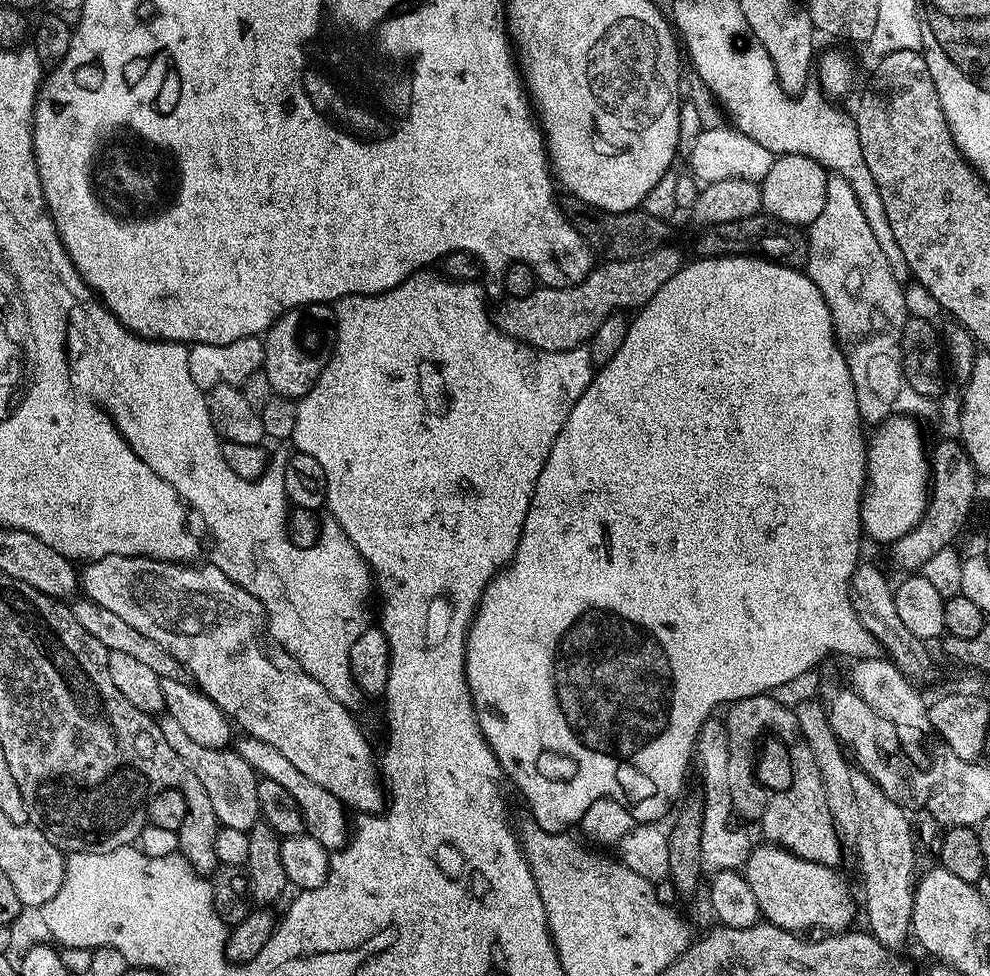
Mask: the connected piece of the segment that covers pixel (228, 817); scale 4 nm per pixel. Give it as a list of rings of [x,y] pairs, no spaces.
[[[166,714],[159,717],[158,727],[166,742],[170,742],[170,750],[174,750],[174,754],[178,754],[179,758],[190,766],[195,777],[202,782],[219,823],[223,827],[233,827],[234,830],[245,833],[253,828],[258,823],[260,808],[256,790],[258,776],[249,764],[236,751],[227,747],[211,749],[194,742],[186,734],[186,730],[182,730],[182,726],[178,726],[178,722],[174,722],[174,718]]]

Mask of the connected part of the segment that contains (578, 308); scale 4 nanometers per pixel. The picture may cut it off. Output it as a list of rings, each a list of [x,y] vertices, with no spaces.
[[[665,246],[633,260],[609,259],[601,268],[600,265],[593,267],[588,277],[573,288],[537,286],[528,296],[509,299],[509,304],[494,312],[495,327],[521,345],[542,352],[565,352],[587,345],[594,330],[598,330],[606,318],[628,310],[624,308],[643,308],[680,269],[680,252],[672,247]]]

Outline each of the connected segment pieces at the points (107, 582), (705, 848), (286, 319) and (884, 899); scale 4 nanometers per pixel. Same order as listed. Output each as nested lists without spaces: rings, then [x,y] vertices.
[[[107,556],[101,560],[87,561],[81,568],[78,572],[78,584],[82,592],[84,588],[83,595],[87,599],[93,600],[98,606],[106,606],[106,610],[118,614],[118,618],[122,618],[122,622],[128,622],[134,630],[138,630],[138,634],[144,634],[162,650],[169,652],[180,663],[181,669],[194,681],[195,687],[206,693],[224,711],[224,715],[237,729],[244,728],[240,730],[281,751],[282,756],[289,759],[296,769],[306,775],[306,778],[310,778],[312,782],[317,782],[323,789],[334,794],[343,803],[345,809],[356,814],[376,814],[385,807],[386,793],[382,787],[377,765],[374,763],[374,752],[372,756],[372,748],[368,745],[363,730],[356,725],[355,718],[348,713],[349,709],[342,702],[335,700],[330,694],[330,690],[326,690],[326,686],[322,686],[322,682],[310,678],[310,674],[306,674],[300,668],[299,662],[288,651],[269,639],[266,635],[266,613],[262,602],[258,602],[258,598],[254,598],[254,594],[242,590],[242,586],[238,586],[233,580],[226,578],[226,574],[222,574],[222,570],[218,570],[207,562],[197,566],[192,562],[155,560],[152,556]]]
[[[711,716],[704,721],[700,727],[700,733],[696,739],[696,750],[694,753],[694,768],[700,771],[704,779],[704,804],[700,817],[700,829],[702,838],[702,854],[707,867],[712,870],[722,868],[739,869],[747,860],[749,853],[754,847],[754,840],[751,840],[740,828],[731,828],[732,808],[734,801],[730,794],[730,750],[728,749],[727,725],[717,717]]]
[[[304,304],[273,322],[263,337],[264,367],[273,393],[299,398],[308,393],[332,357],[334,312],[327,304]]]
[[[853,771],[850,781],[859,809],[854,845],[860,855],[860,872],[864,875],[864,912],[868,915],[866,928],[883,948],[896,950],[904,939],[909,939],[912,923],[912,893],[917,872],[916,840],[912,837],[910,816],[876,785],[869,773]]]

